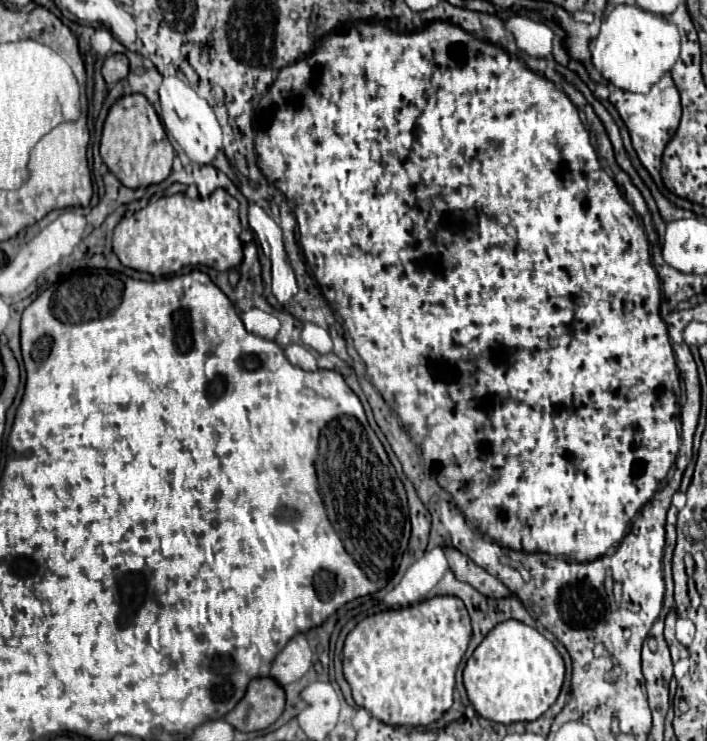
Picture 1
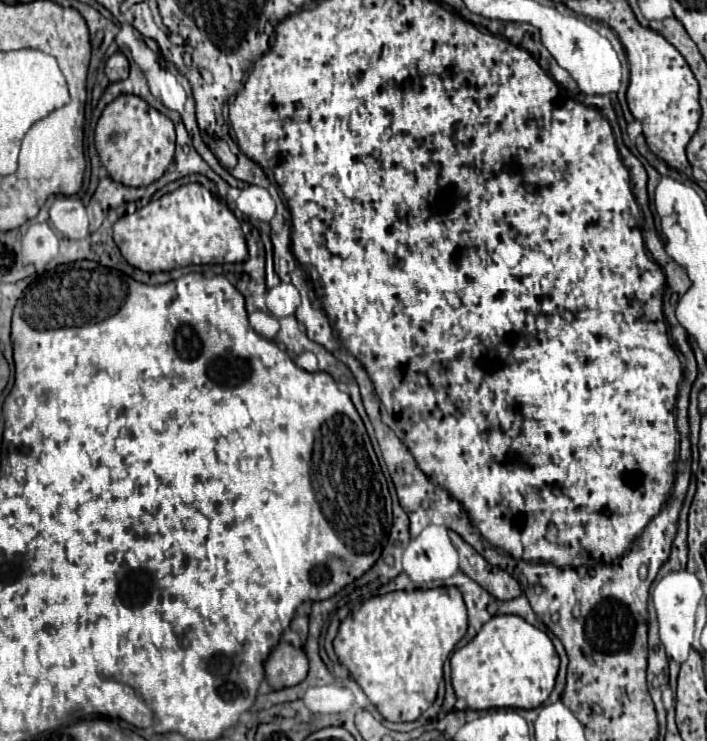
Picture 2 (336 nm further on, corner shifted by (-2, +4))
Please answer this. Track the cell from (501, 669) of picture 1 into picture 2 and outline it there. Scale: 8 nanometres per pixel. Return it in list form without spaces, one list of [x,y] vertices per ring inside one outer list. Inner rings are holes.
[[[517,615],[492,616],[469,644],[455,650],[451,656],[451,684],[455,696],[463,698],[471,710],[537,708],[549,698],[555,686],[557,670],[559,670],[559,656],[549,636]]]

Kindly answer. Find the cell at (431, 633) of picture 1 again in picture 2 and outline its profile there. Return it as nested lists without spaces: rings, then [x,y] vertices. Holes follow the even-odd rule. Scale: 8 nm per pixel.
[[[431,588],[411,592],[389,592],[373,596],[361,604],[359,610],[351,612],[339,626],[333,640],[337,658],[347,666],[355,682],[363,688],[369,702],[389,722],[413,722],[417,720],[435,700],[439,682],[443,680],[443,662],[455,648],[455,644],[467,632],[467,610],[457,588]]]

